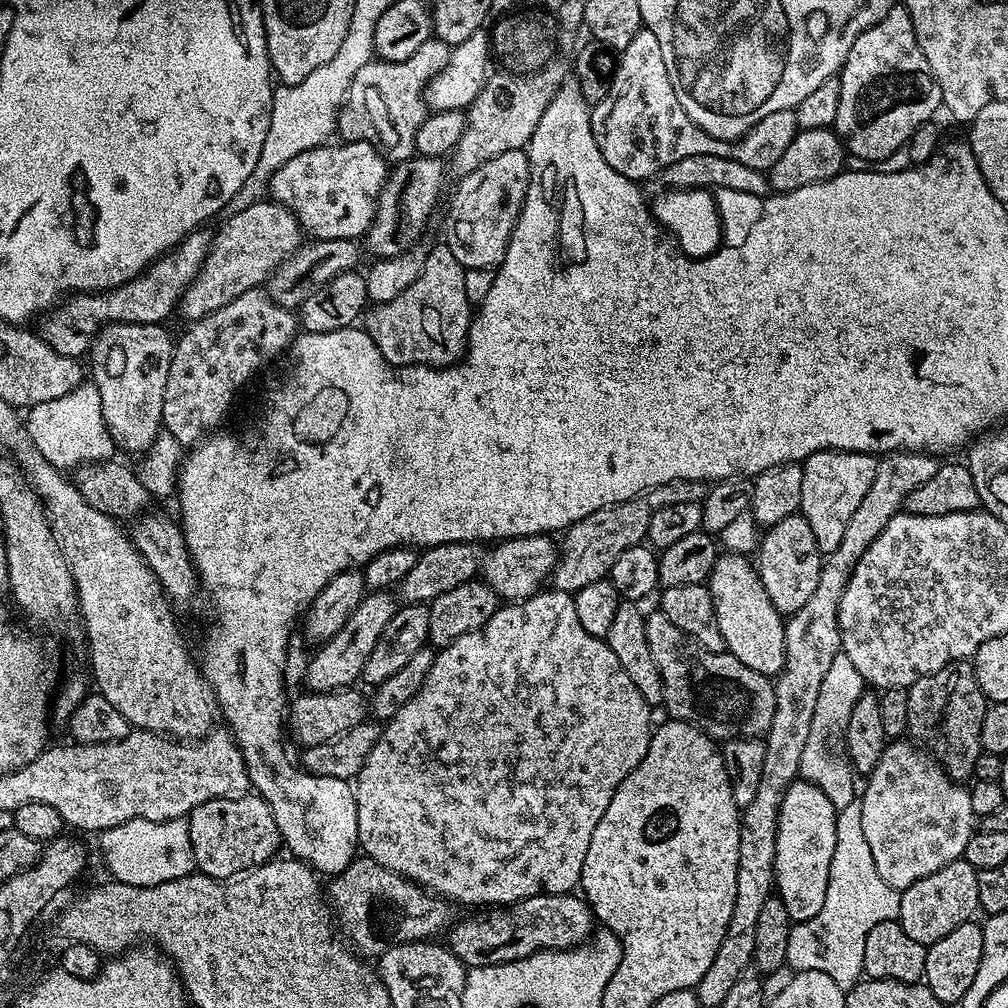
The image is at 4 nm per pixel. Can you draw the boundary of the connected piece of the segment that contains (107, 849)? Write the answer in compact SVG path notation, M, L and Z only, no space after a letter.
M187 819L163 820L150 822L149 820L127 820L118 826L108 828L99 833L100 852L104 855L104 864L113 872L115 879L134 886L154 886L167 880L176 880L180 876L189 875L193 871L192 847L190 846L190 830Z

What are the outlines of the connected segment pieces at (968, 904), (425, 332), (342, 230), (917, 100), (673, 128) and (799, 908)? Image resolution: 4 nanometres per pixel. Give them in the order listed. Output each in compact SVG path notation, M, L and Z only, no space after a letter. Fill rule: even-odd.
M961 858L926 874L901 891L898 919L902 930L906 930L914 942L927 946L938 942L938 938L946 938L950 930L969 923L975 917L972 915L981 911L976 873L976 868Z
M447 246L439 247L429 247L422 274L418 274L411 286L406 286L406 290L398 294L398 298L377 304L367 313L368 336L391 364L427 364L433 368L447 368L449 364L457 363L467 349L474 304L468 301L466 269L454 254L450 254Z
M350 140L347 142L329 142L318 146L314 150L302 150L302 154L294 154L294 158L290 158L290 162L286 162L282 166L278 166L278 170L273 174L271 182L269 182L267 191L270 193L271 199L276 203L289 208L298 218L301 229L305 233L313 232L311 235L318 240L354 240L359 241L361 237L367 233L369 226L372 225L372 219L376 217L376 207L380 201L380 195L384 189L384 184L388 181L388 173L390 171L389 161L380 155L380 149L375 144L368 144L365 140Z
M902 6L892 8L877 24L870 26L862 34L858 34L858 38L854 38L854 46L850 46L850 54L846 58L844 67L840 69L838 75L840 78L840 97L838 98L838 114L836 115L834 131L843 140L845 149L849 153L858 155L859 158L868 159L871 162L889 158L890 154L900 147L907 145L908 140L918 126L931 121L936 116L934 115L935 112L941 111L940 87L930 70L930 62L926 62L926 54L922 54L922 46L918 46L918 38L914 34L914 22L910 22L910 14Z
M641 26L638 34L630 38L630 46L626 46L619 56L620 61L614 64L614 71L607 81L604 97L595 101L591 114L594 142L598 142L602 158L626 178L645 182L651 176L652 179L659 177L666 166L682 162L682 158L694 154L714 154L718 158L729 156L734 162L742 162L742 166L767 173L774 162L786 154L790 142L794 142L797 132L801 131L795 111L787 108L766 114L762 122L755 124L739 140L714 138L696 125L686 110L682 110L682 102L678 102L678 94L674 94L674 82L670 82L666 62L662 59L662 46L648 28Z
M798 778L787 788L779 810L778 836L775 838L775 891L786 906L793 923L800 923L814 918L826 902L829 886L830 864L833 861L834 847L837 841L837 808L826 798L820 788L808 780Z

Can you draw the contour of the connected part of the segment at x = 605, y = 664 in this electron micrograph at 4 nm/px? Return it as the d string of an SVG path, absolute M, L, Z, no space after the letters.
M540 590L535 595L529 596L528 599L505 603L503 606L497 607L496 613L481 628L470 630L466 634L454 638L449 644L443 645L436 652L434 666L430 666L430 672L426 674L426 680L422 682L422 686L414 694L414 698L410 698L410 702L406 702L406 706L402 706L393 716L388 717L386 723L381 727L380 737L376 739L376 744L370 750L364 765L354 777L354 802L358 810L359 851L363 855L369 856L374 862L386 866L386 870L394 870L406 879L419 884L421 888L427 888L437 897L447 898L457 905L460 903L480 904L476 906L503 906L505 904L516 904L531 896L571 893L580 883L582 862L586 862L586 850L590 847L590 838L594 834L594 826L598 826L598 822L602 822L602 814L606 814L606 806L610 806L610 798L614 798L621 782L632 773L634 766L638 766L638 762L642 762L642 758L646 758L646 750L650 746L653 731L654 726L650 722L650 705L642 698L642 694L638 694L638 686L634 686L634 682L630 682L630 674L626 674L626 670L622 670L622 662L618 662L614 650L610 650L607 639L590 634L582 627L578 613L574 611L573 593Z

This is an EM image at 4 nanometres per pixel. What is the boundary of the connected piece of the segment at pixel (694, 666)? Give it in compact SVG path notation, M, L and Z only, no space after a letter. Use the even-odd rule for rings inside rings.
M659 610L645 615L646 640L650 642L650 654L654 654L654 662L658 666L658 674L662 674L662 694L664 695L665 713L673 720L685 720L695 724L707 736L713 738L731 738L734 736L763 737L774 722L774 706L776 705L776 689L769 677L758 674L758 670L750 670L738 658L734 658L727 650L711 652L706 650L690 634L678 630L670 618Z

